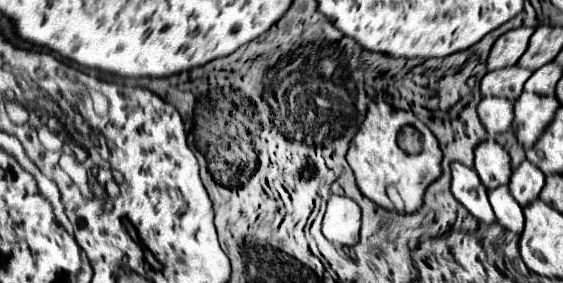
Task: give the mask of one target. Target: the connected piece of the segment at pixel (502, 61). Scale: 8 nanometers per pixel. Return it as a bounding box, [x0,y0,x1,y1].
[487,27,533,71]

